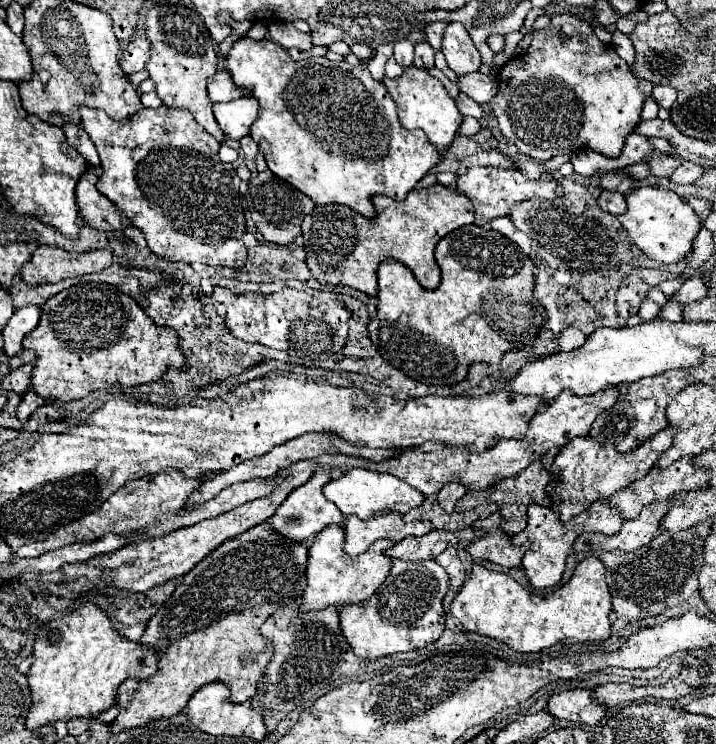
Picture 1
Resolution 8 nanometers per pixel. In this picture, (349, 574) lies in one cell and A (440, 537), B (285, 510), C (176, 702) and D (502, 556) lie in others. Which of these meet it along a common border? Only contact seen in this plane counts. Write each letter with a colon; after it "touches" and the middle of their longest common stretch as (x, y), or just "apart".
A: touches (387, 549)
B: touches (323, 528)
C: touches (305, 572)
D: apart

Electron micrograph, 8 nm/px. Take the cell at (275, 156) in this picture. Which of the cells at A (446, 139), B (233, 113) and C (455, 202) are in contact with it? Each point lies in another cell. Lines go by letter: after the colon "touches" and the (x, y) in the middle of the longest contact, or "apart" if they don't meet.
A: touches (404, 125)
B: touches (257, 112)
C: touches (371, 203)

